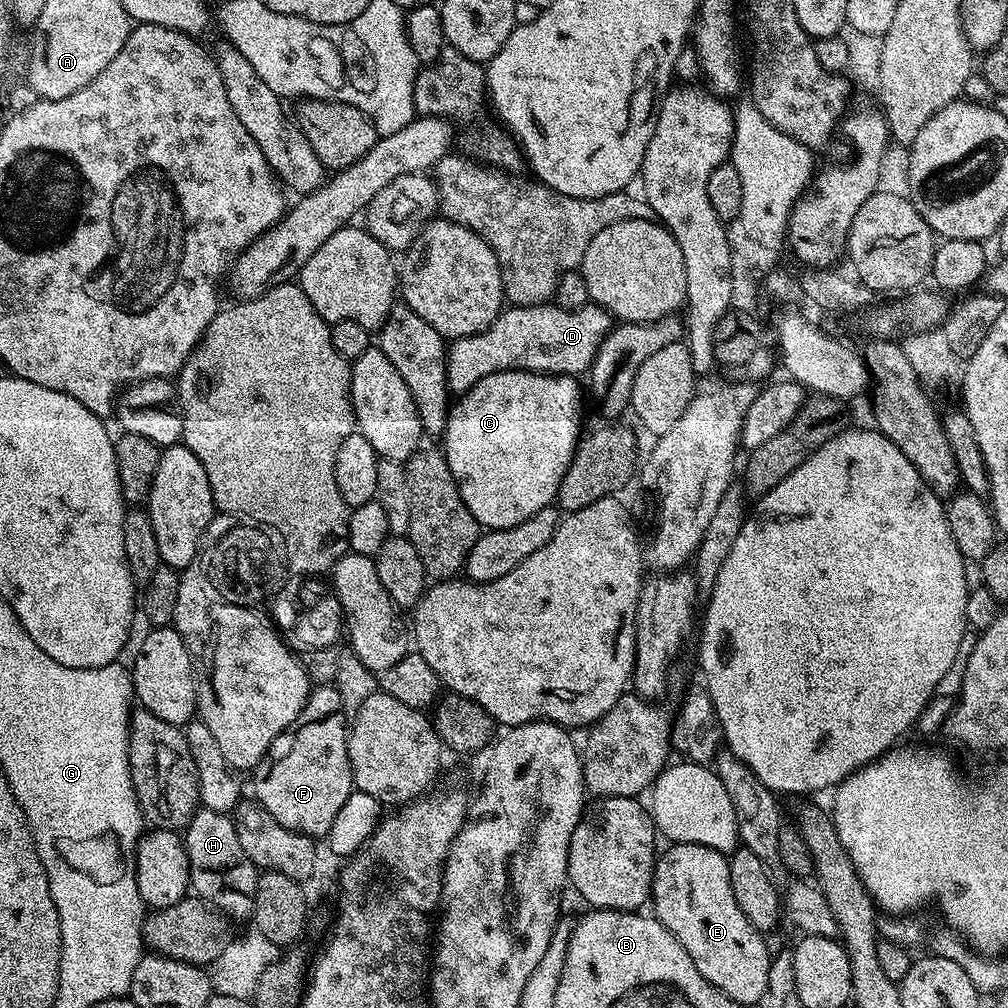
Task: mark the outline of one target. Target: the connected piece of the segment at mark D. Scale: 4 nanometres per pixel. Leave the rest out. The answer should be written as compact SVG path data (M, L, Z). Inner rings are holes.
M556 302L535 304L534 306L508 306L499 312L482 330L473 336L462 336L453 339L447 345L448 361L446 362L446 378L448 391L452 394L463 394L482 378L495 372L543 372L550 376L575 376L587 373L596 357L600 344L614 327L614 317L611 312L600 308L597 304L587 303L582 308L565 308Z

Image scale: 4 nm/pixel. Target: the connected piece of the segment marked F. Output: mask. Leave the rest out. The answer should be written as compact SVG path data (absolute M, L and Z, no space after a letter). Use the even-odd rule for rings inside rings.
M334 686L328 688L311 689L309 698L303 710L274 738L268 752L256 765L252 776L254 799L270 814L270 818L282 822L286 830L300 832L303 836L313 838L327 837L330 826L334 826L334 817L338 810L342 810L346 798L354 791L352 783L352 767L348 757L348 728L346 727L346 713L344 703Z

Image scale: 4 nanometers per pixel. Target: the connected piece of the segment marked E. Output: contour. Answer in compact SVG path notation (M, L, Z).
M672 844L659 853L656 868L652 872L651 903L656 903L656 919L670 930L682 942L686 954L698 966L698 974L706 978L722 994L726 994L737 1006L744 1004L759 1005L764 999L769 981L773 953L768 951L768 940L742 914L742 906L734 899L734 890L730 890L729 857L714 848L701 844Z

